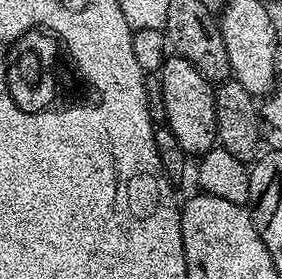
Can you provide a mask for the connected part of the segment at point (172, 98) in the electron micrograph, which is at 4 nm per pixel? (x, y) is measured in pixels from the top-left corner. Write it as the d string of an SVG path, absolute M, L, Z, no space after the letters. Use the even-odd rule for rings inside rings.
M174 54L168 55L167 61L163 63L161 69L161 79L163 82L163 97L165 98L165 110L167 111L166 127L173 130L173 138L181 142L181 150L187 152L188 157L201 158L210 148L217 144L217 118L215 117L215 88L210 80L207 80L185 58Z

